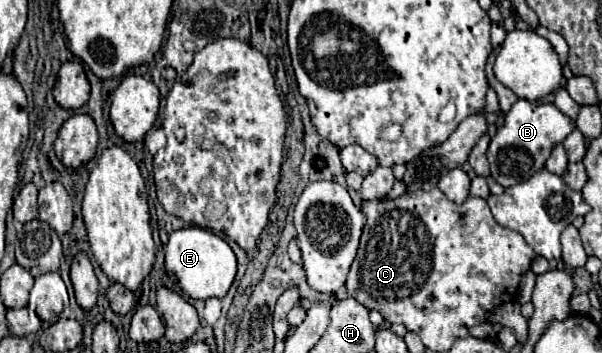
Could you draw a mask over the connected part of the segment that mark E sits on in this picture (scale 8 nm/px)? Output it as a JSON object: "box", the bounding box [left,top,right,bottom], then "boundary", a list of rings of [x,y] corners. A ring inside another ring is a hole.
{"box":[164,227,236,299],"boundary":[[[188,227],[170,233],[168,245],[164,245],[166,253],[166,273],[174,273],[178,285],[192,299],[210,299],[224,297],[236,277],[236,257],[230,245],[202,227]]]}

